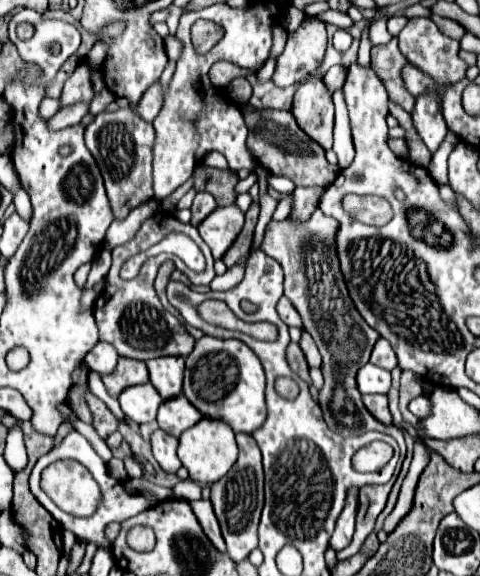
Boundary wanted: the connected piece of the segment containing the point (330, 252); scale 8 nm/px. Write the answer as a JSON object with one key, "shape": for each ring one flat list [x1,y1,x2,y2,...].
{"shape":[[319,208,311,214,307,222,293,222,293,220,281,220,281,222,271,222,265,228,265,236,261,242,261,250,275,258,285,274,285,296,291,300,299,316,303,318,303,328,305,332,311,334,315,340,323,364,321,372,325,378,325,386,319,392,319,404,323,410,323,418,329,424,331,430,337,430,339,434,345,436,357,436,369,430,377,430,383,434,393,436,400,446,400,460,391,480,383,485,367,485,359,490,359,508,357,508,357,526,353,540,347,548,337,552,337,560,347,560,353,554,359,552,363,546,365,538,373,532,377,516,383,512,389,492,397,479,401,470,402,463,406,457,406,443,403,434,397,426,385,426,377,422,363,406,361,394,357,394,355,386,355,374,361,366,369,362,373,344,377,342,379,334,357,314,357,308,347,292,341,268,339,268,339,258,337,258,337,244,335,244,335,234,337,234,339,222,331,216,325,216]]}

